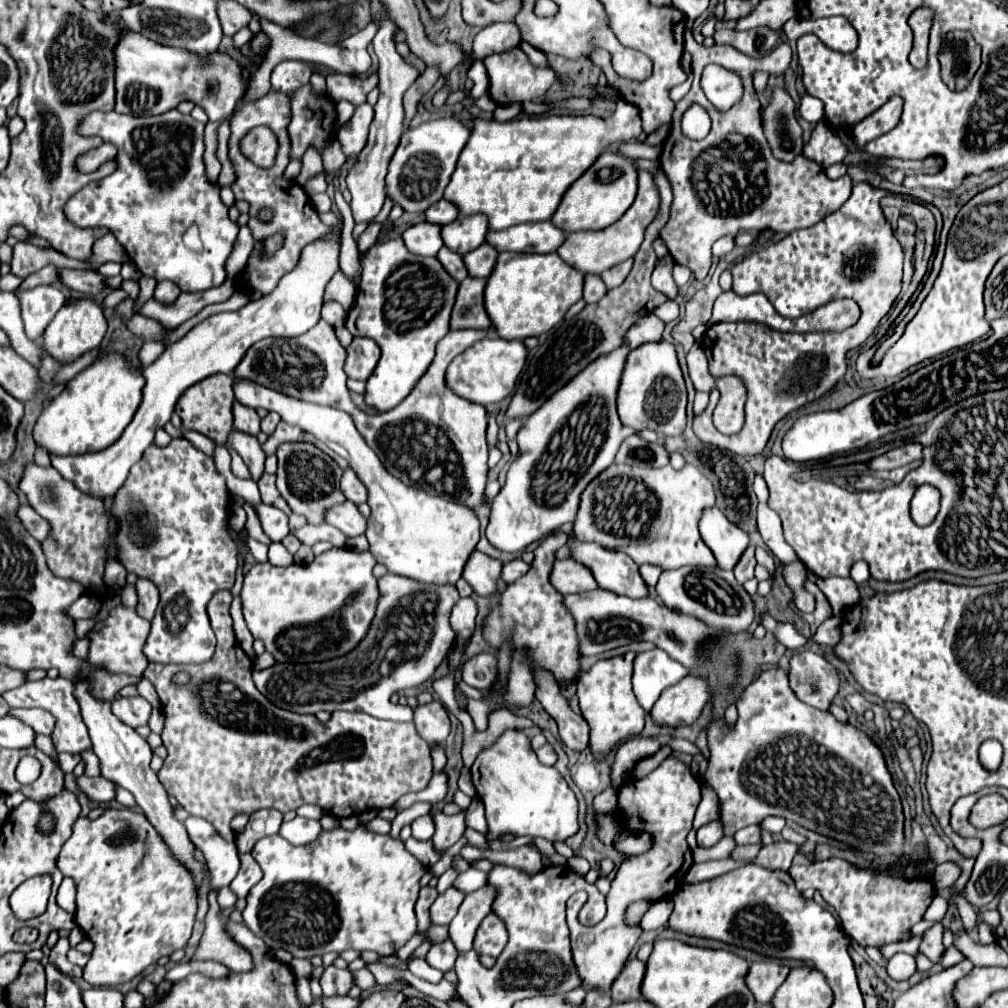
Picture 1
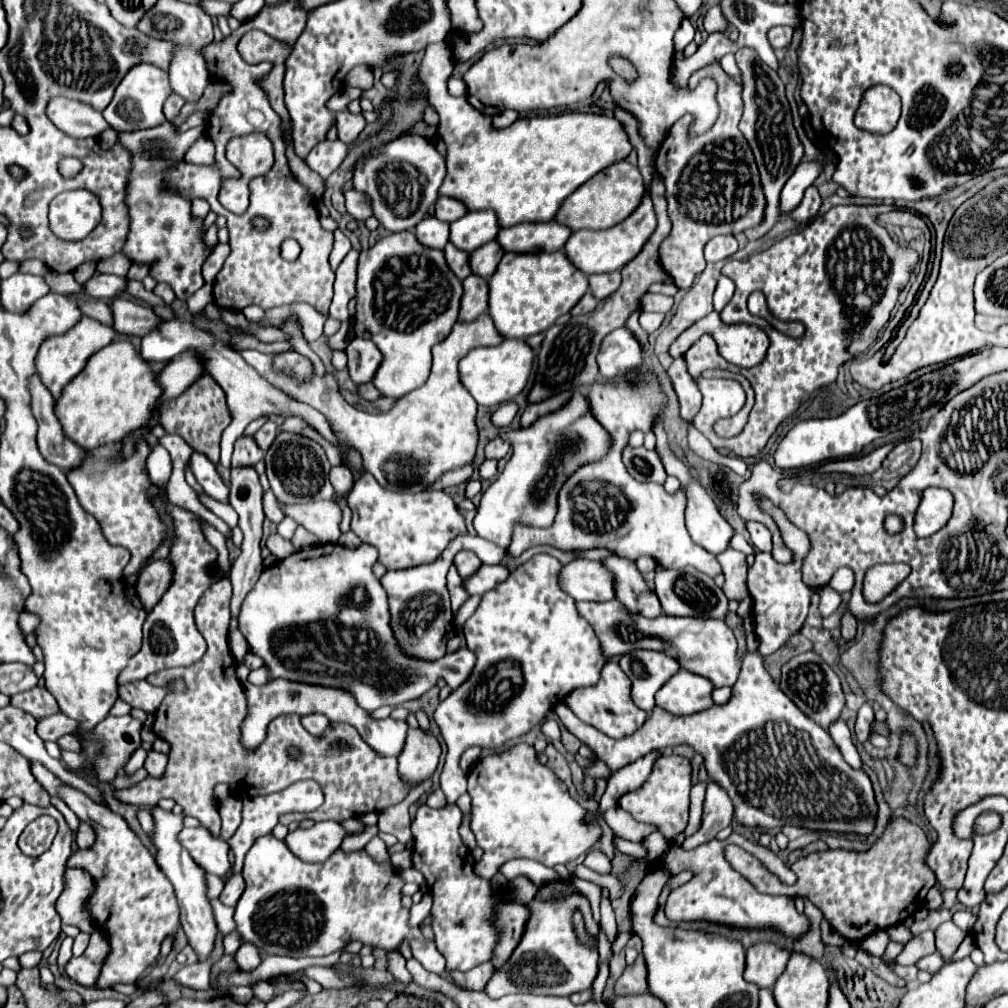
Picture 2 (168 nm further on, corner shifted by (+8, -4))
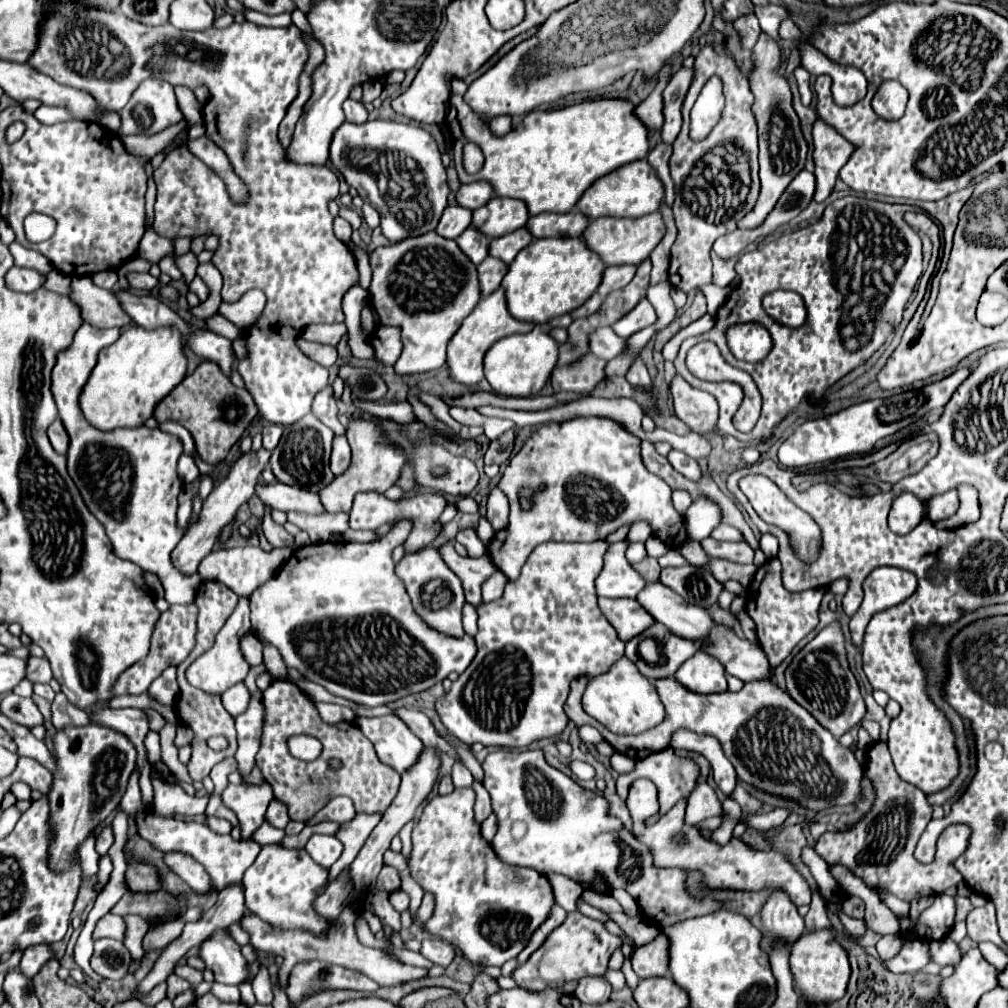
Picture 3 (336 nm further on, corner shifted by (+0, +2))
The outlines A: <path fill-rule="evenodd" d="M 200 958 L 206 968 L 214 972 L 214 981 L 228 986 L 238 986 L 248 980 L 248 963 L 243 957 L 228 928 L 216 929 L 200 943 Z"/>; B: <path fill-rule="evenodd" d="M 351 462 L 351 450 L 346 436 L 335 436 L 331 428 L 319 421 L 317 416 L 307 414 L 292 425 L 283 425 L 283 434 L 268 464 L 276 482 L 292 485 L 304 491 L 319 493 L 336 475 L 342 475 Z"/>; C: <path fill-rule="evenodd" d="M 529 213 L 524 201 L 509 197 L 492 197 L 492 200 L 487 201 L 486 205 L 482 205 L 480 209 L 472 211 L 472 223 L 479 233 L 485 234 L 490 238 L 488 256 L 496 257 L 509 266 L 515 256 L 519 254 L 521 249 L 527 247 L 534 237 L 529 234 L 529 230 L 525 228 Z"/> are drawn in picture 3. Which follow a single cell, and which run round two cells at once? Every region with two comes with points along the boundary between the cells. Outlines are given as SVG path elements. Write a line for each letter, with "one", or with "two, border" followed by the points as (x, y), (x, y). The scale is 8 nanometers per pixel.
A: one
B: two, border (335, 436), (332, 441), (329, 458), (330, 470), (335, 475)
C: two, border (524, 226), (507, 233), (490, 239)

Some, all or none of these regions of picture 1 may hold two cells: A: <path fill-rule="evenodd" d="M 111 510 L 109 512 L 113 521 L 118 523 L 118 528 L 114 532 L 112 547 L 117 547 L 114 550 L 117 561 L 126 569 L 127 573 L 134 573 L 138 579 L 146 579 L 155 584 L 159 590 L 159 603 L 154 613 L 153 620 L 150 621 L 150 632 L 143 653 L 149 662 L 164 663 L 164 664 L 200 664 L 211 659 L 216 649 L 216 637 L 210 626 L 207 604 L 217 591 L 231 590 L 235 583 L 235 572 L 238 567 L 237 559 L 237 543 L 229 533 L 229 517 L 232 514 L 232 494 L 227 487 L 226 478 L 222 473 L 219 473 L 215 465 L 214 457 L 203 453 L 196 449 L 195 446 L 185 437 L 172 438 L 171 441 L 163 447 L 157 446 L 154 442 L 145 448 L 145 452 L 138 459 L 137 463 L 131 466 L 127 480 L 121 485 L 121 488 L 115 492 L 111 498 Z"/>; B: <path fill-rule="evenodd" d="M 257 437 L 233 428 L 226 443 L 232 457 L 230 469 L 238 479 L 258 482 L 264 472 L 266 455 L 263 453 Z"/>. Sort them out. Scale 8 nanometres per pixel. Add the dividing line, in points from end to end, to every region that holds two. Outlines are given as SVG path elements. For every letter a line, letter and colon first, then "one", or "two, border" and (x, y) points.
A: one
B: two, border (230, 450), (233, 449), (240, 456), (249, 469), (252, 479)

